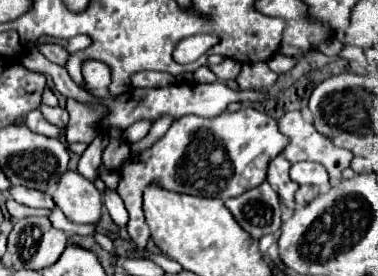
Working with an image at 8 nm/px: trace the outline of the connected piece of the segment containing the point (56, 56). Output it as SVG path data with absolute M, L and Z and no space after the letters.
M44 42L44 44L38 44L38 52L42 52L50 62L56 62L56 64L62 64L62 66L66 62L66 48L62 44Z

